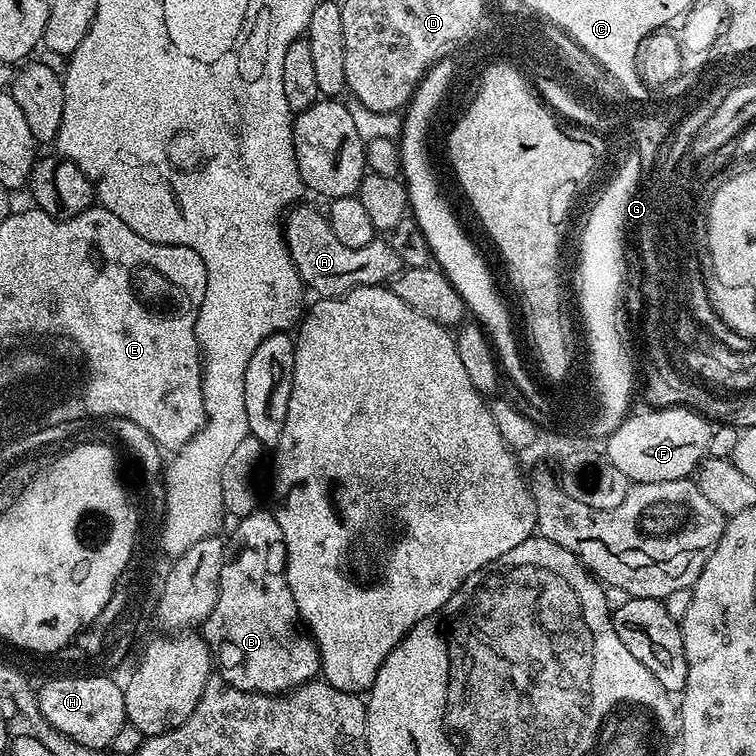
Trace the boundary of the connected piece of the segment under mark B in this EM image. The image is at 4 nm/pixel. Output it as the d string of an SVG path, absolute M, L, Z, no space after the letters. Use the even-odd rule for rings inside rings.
M257 510L251 512L249 516L241 516L235 521L236 533L232 536L232 544L227 545L227 559L222 566L222 574L220 575L220 593L218 594L218 602L214 606L212 613L208 615L207 620L202 625L202 635L208 641L209 648L214 653L215 663L218 665L219 675L230 686L234 686L238 690L246 690L247 692L261 692L264 696L279 696L287 694L295 689L302 687L303 684L315 681L321 675L320 670L320 651L316 645L316 641L306 631L296 609L294 602L294 594L290 594L290 586L288 585L288 559L286 558L286 542L282 538L282 526L278 526L275 515L271 511L263 512Z

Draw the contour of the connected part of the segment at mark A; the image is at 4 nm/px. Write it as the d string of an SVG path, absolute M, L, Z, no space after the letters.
M301 203L293 207L282 221L284 241L305 289L312 288L320 298L341 296L362 286L388 286L404 271L402 258L394 250L391 239L377 238L366 246L342 246L323 211Z

